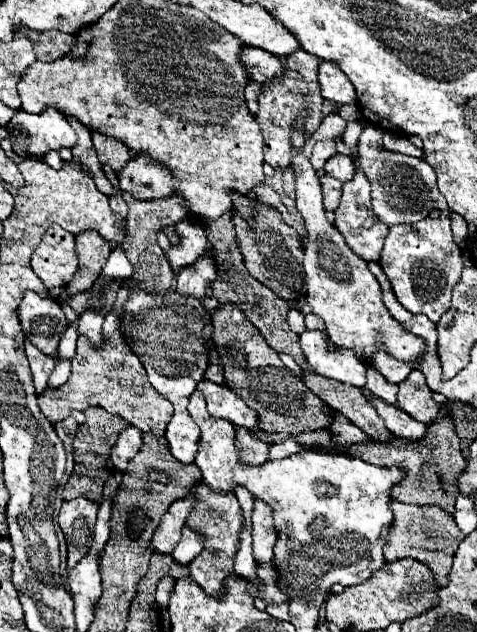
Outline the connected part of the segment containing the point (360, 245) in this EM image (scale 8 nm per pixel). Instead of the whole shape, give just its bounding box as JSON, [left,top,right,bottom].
[335,160,389,262]

